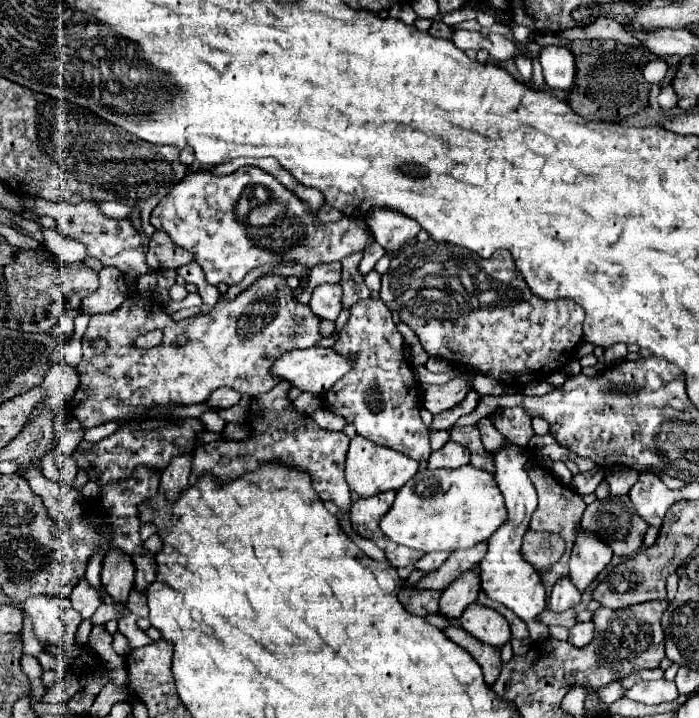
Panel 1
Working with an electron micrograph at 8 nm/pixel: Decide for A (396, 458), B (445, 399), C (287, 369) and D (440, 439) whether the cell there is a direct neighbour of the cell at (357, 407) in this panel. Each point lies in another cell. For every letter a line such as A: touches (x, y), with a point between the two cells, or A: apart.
A: touches (387, 447)
B: touches (420, 396)
C: touches (344, 373)
D: touches (429, 440)

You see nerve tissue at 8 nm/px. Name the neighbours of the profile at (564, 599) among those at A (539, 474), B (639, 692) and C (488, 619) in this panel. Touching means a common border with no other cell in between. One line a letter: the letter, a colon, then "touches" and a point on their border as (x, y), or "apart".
A: touches (560, 579)
B: apart
C: apart

